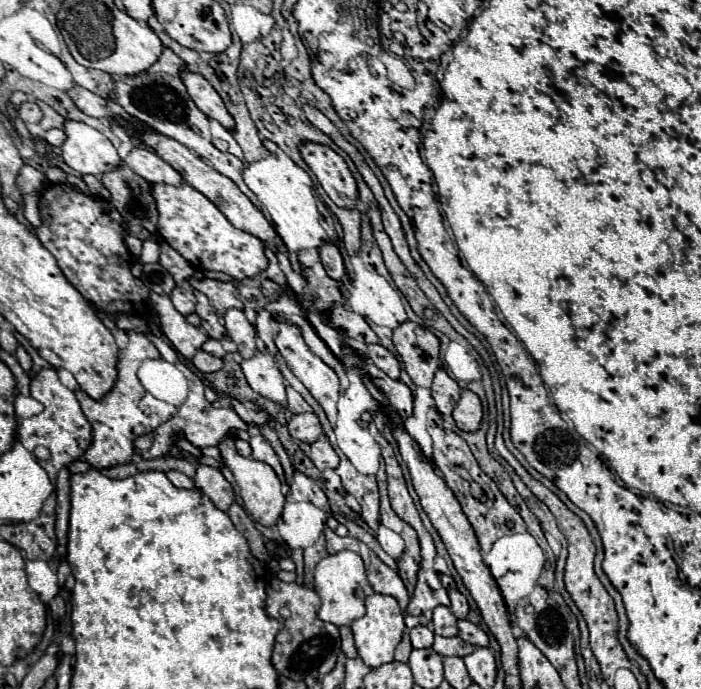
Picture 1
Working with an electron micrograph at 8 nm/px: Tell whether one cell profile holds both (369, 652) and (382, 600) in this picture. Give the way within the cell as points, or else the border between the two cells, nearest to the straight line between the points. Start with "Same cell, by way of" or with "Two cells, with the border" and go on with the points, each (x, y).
Same cell, by way of (378, 627)

